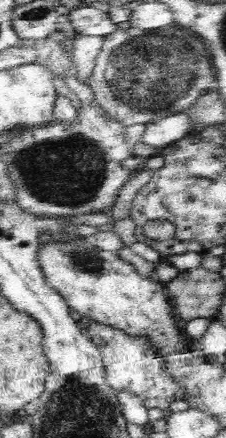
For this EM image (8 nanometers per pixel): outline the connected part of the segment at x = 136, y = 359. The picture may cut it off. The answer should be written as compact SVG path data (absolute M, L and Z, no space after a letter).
M91 321L87 326L92 342L102 354L104 375L112 390L129 391L142 401L147 410L167 410L173 402L185 400L185 385L177 381L171 371L167 371L161 347L150 336L126 334L123 330L96 321Z

